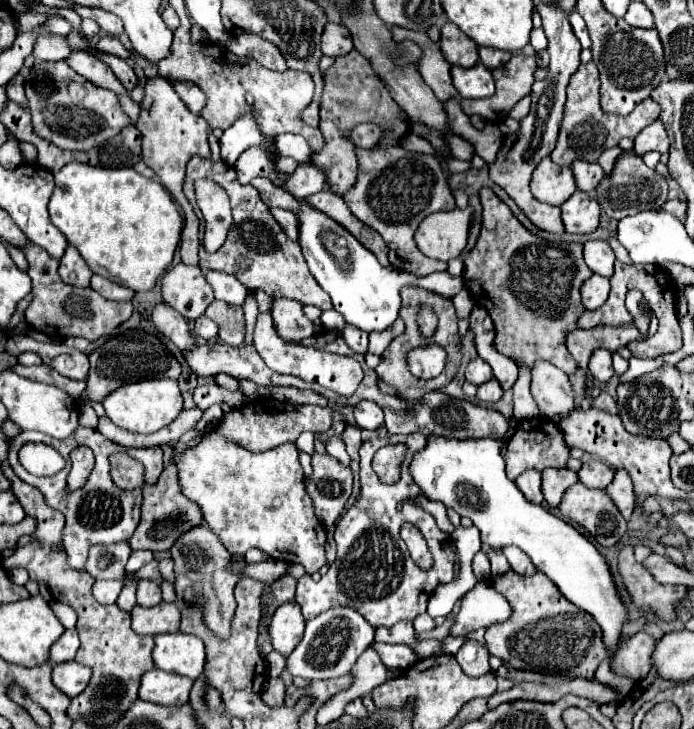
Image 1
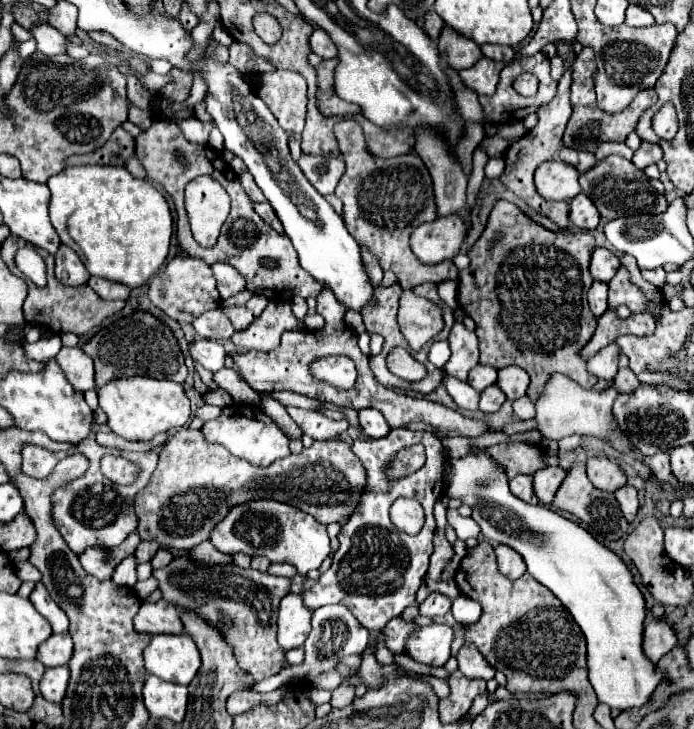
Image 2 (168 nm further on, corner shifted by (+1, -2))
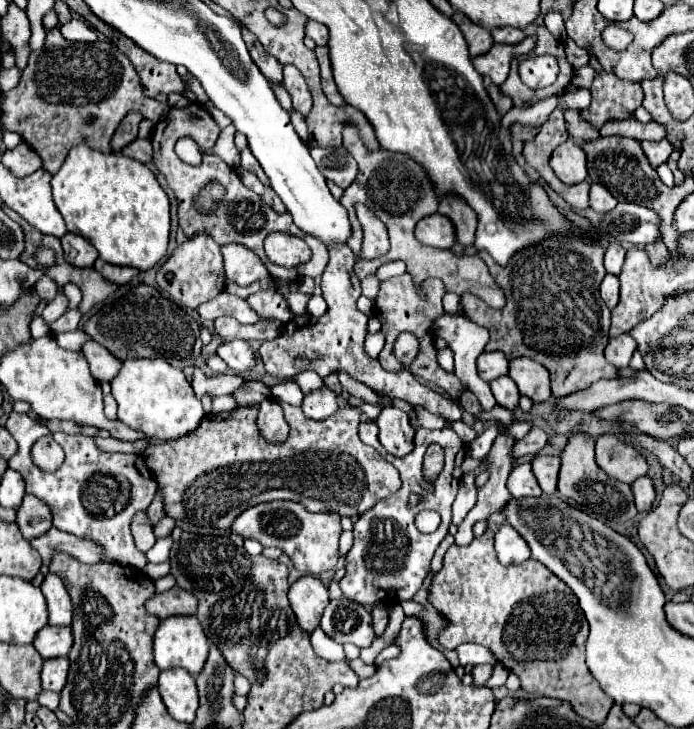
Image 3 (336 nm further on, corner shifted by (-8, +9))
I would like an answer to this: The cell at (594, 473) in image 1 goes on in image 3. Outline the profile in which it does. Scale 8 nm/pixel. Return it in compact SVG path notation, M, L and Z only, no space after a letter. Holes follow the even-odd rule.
M607 433L597 437L595 459L609 477L615 477L623 483L633 483L647 473L647 463L643 455L619 435Z

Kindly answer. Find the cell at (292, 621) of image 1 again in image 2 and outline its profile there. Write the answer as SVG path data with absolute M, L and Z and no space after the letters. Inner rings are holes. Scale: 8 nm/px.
M288 594L278 610L278 642L284 650L300 648L310 634L312 612L306 610L300 594Z

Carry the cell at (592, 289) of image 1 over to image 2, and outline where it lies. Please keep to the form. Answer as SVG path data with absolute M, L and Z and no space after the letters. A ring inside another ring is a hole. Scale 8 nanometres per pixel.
M594 282L590 292L588 292L588 302L590 302L592 314L596 318L600 318L608 310L608 284Z

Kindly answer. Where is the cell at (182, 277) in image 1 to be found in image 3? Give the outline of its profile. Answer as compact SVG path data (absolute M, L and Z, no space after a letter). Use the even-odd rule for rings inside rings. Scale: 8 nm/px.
M205 233L195 235L193 239L179 245L173 255L159 267L157 271L157 285L159 291L179 307L197 309L199 305L211 301L219 293L225 291L225 269L223 269L223 257L221 247Z

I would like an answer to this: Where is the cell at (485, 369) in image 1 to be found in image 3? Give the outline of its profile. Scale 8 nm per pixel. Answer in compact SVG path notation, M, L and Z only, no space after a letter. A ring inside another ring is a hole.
M493 351L493 353L483 353L479 359L477 359L477 371L479 375L489 383L497 377L503 377L507 375L509 371L509 361L507 357L503 357L503 353L499 351Z

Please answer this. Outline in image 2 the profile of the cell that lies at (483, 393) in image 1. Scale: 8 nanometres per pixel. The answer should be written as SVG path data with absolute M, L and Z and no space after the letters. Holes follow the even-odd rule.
M494 384L480 394L480 410L482 412L498 412L500 406L504 404L504 400L506 400L504 392Z

